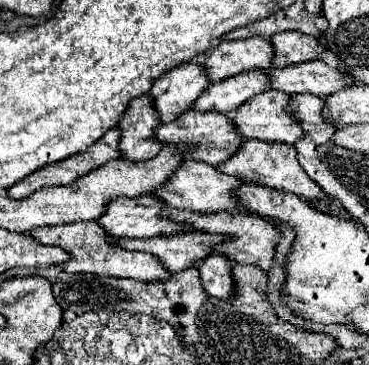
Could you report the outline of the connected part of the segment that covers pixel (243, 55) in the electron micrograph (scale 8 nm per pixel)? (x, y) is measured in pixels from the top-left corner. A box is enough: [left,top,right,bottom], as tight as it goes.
[205,37,273,81]

